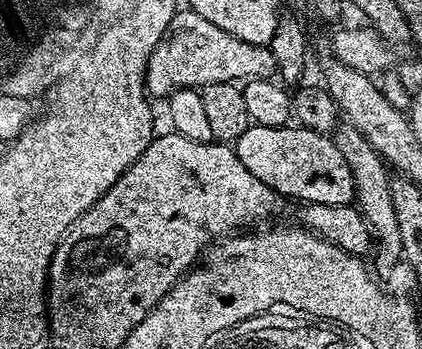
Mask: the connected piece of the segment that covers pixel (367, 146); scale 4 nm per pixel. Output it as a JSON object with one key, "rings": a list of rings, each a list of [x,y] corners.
{"rings":[[[349,124],[339,127],[334,138],[337,148],[342,152],[346,164],[352,169],[352,182],[354,185],[354,202],[364,217],[374,235],[374,259],[375,269],[392,270],[396,265],[401,265],[404,257],[404,245],[402,244],[402,232],[398,228],[398,216],[395,215],[394,200],[390,192],[389,167],[386,165],[379,152],[370,144],[366,136],[360,134],[360,130]]]}

